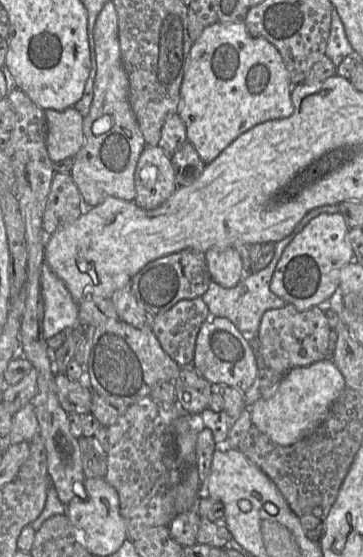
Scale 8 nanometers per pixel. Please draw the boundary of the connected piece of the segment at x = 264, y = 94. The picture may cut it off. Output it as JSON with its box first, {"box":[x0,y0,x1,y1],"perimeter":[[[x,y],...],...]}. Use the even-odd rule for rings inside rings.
{"box":[178,23,294,165],"perimeter":[[[214,23],[206,27],[193,43],[181,85],[178,114],[185,124],[187,141],[208,165],[234,140],[254,126],[290,117],[294,112],[292,89],[289,72],[273,44],[264,38],[250,36],[245,23]]]}

